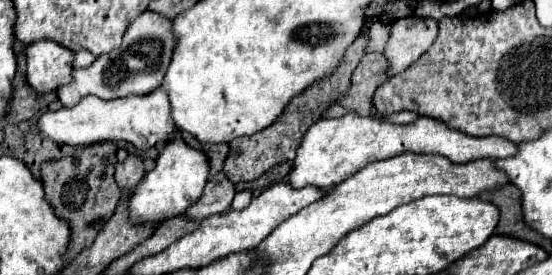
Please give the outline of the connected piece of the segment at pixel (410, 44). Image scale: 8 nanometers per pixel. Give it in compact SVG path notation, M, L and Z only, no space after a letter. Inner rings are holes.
M407 17L399 19L391 25L391 37L383 51L389 61L391 75L403 73L409 65L413 65L435 41L437 37L437 21L429 17Z

